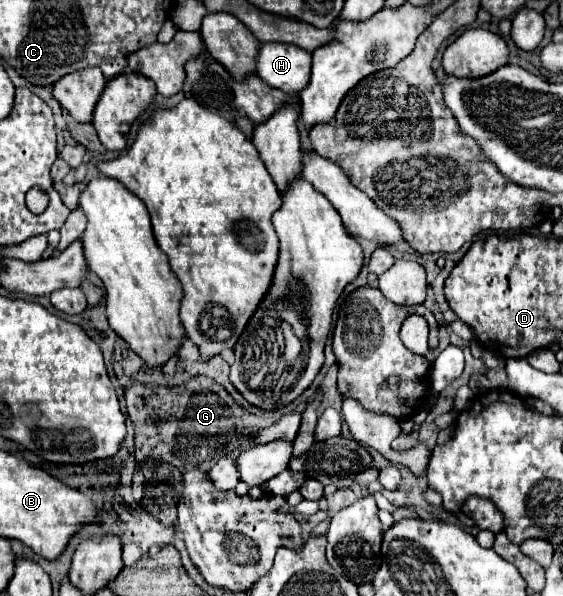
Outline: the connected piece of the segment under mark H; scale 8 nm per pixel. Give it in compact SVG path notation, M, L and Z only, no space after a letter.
M262 44L256 56L256 76L282 92L300 92L310 80L310 56L292 44Z

